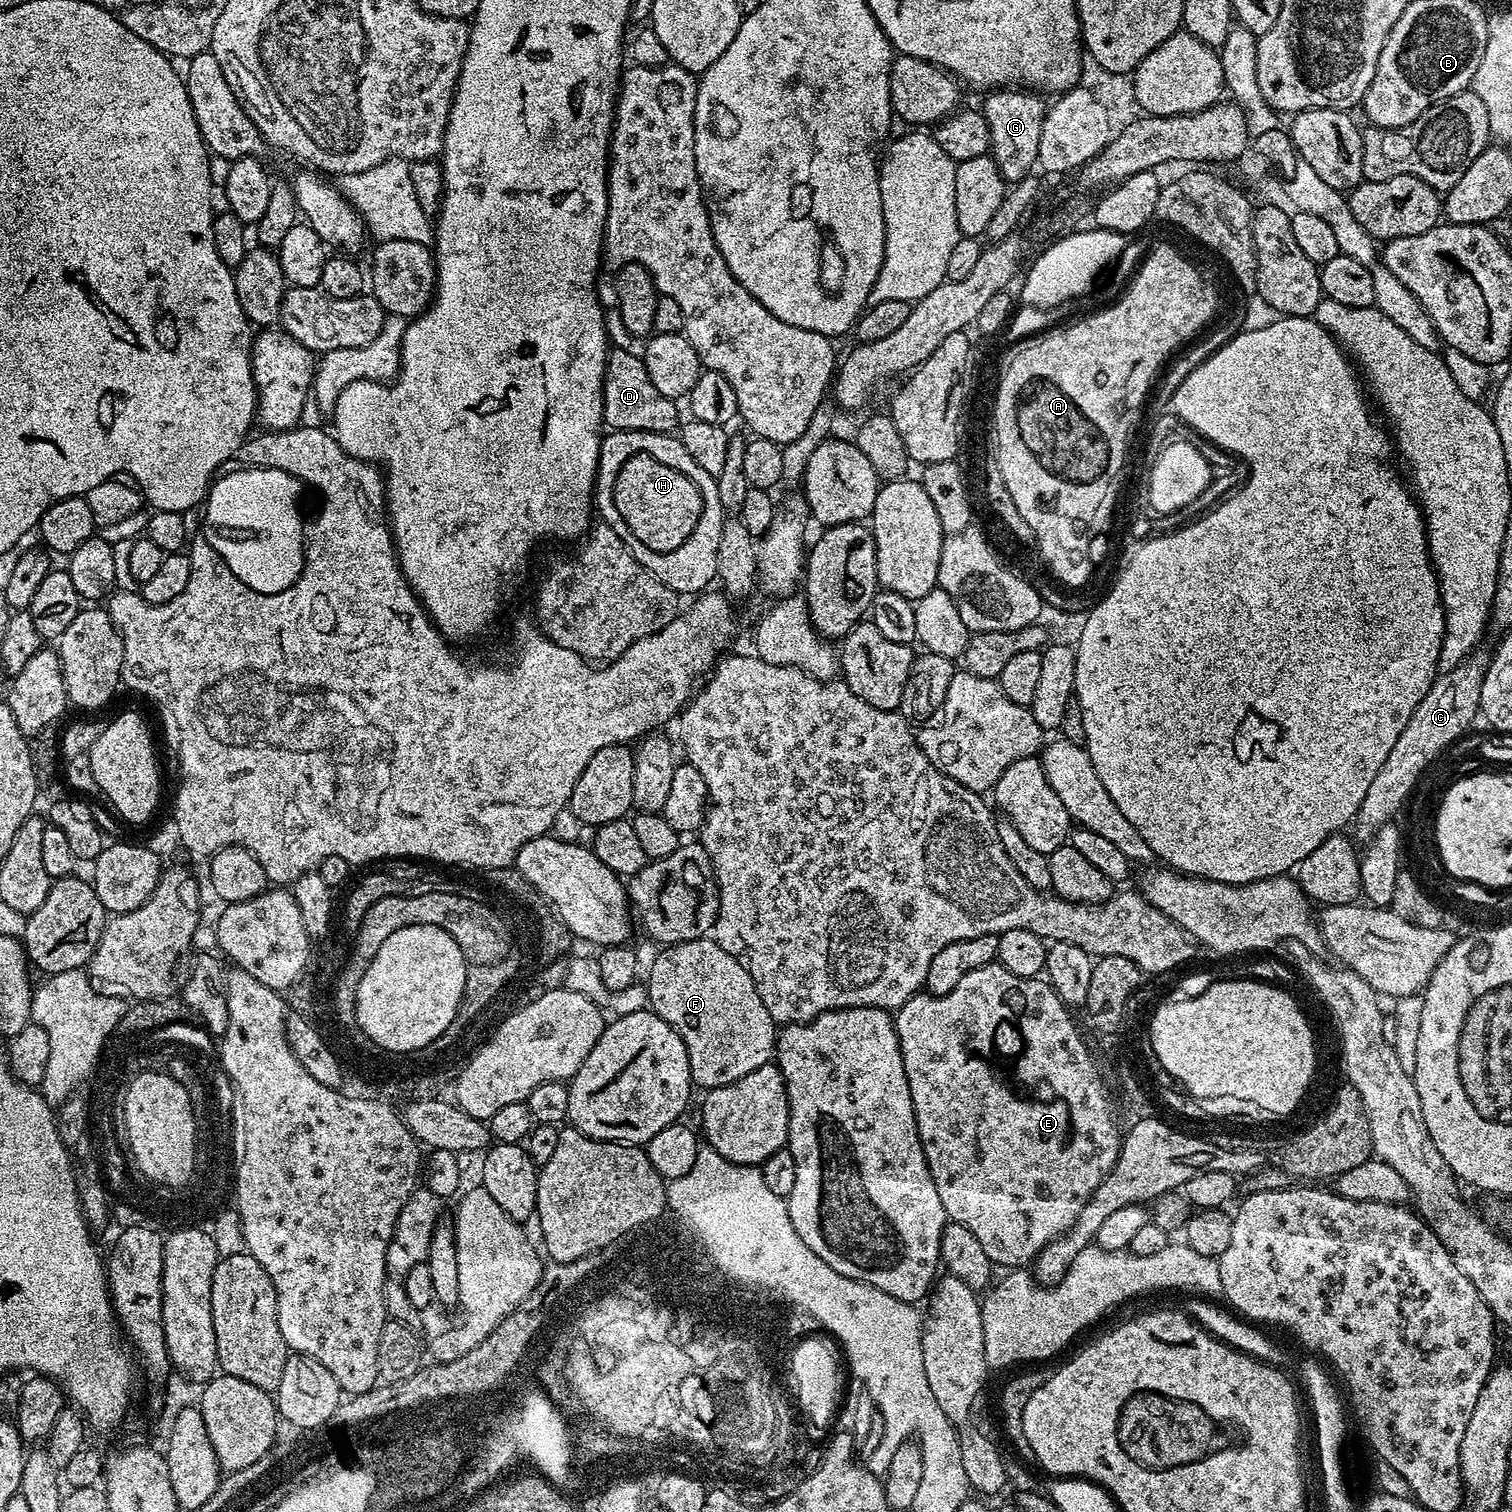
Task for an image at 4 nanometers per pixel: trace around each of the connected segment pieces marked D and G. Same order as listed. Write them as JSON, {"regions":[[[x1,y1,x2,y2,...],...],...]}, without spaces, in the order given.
{"regions":[[[612,350,608,354,608,363,604,365,604,424,607,425,609,429,619,430,621,432,667,432,669,434,675,433,677,431,678,425,682,420,682,412,680,412,676,407,678,407,677,401,666,398,662,394,658,394,658,390,654,387,654,382,650,382,650,374,646,374,646,366,644,365,643,359,639,355,635,356,635,351,632,350]],[[1012,86,989,91,985,96,988,97,984,100,982,111,990,126,990,155,998,166,1000,177,1009,185,1014,185,1022,178,1033,175,1037,167,1046,104,1040,101,1043,99,1035,91,1017,90]]]}

